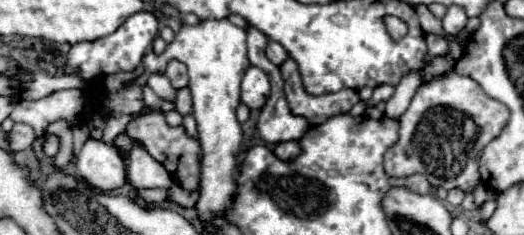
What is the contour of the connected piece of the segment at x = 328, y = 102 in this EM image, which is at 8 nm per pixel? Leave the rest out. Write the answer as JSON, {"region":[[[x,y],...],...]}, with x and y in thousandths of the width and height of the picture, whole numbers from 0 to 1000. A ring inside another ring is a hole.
{"region":[[[548,251],[536,277],[536,311],[544,336],[544,404],[555,472],[563,489],[586,498],[594,532],[613,532],[628,498],[662,481],[677,438],[685,438],[685,404],[674,379],[624,396],[616,413],[590,404],[574,353],[574,319],[559,251]]]}

